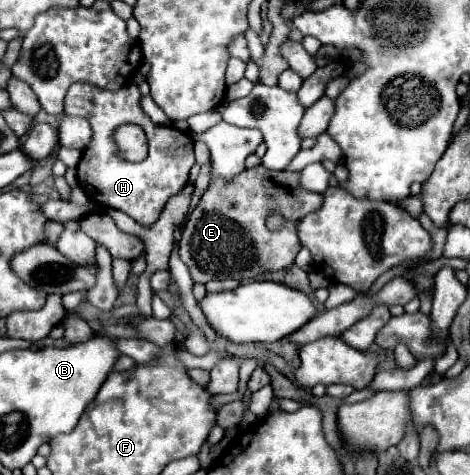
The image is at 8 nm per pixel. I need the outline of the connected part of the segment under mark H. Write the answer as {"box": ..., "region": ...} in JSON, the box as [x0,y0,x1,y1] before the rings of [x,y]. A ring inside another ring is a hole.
{"box":[65,83,195,227],"region":[[[75,83],[65,95],[65,113],[85,117],[93,129],[91,145],[87,145],[87,151],[83,151],[83,157],[77,165],[77,181],[85,195],[93,203],[119,209],[133,217],[139,225],[149,227],[159,219],[167,199],[187,185],[189,169],[193,167],[195,159],[191,137],[173,127],[151,123],[151,119],[139,107],[139,97],[141,93],[135,83],[127,83],[115,93],[109,89],[95,89],[87,83]],[[123,123],[135,123],[143,127],[149,141],[149,157],[145,161],[129,163],[117,156],[117,146],[111,135],[113,129]]]}

